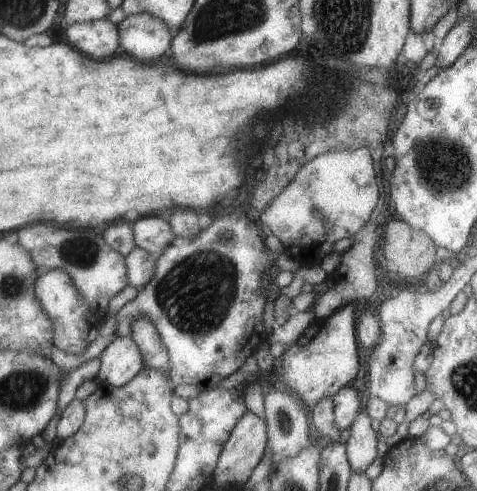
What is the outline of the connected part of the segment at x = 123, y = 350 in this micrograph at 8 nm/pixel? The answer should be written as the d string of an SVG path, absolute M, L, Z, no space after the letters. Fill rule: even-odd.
M115 335L99 359L102 361L99 378L118 388L135 379L137 372L144 366L133 336Z

